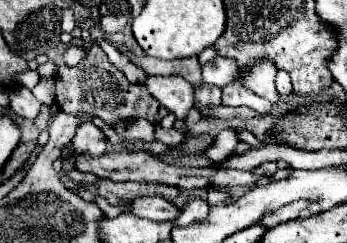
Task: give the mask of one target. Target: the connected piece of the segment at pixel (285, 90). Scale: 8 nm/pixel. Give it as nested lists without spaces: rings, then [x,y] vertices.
[[[279,70],[279,72],[277,72],[277,90],[279,90],[279,94],[283,94],[283,96],[291,98],[291,92],[293,92],[293,88],[291,88],[289,74],[287,74],[285,70]]]

